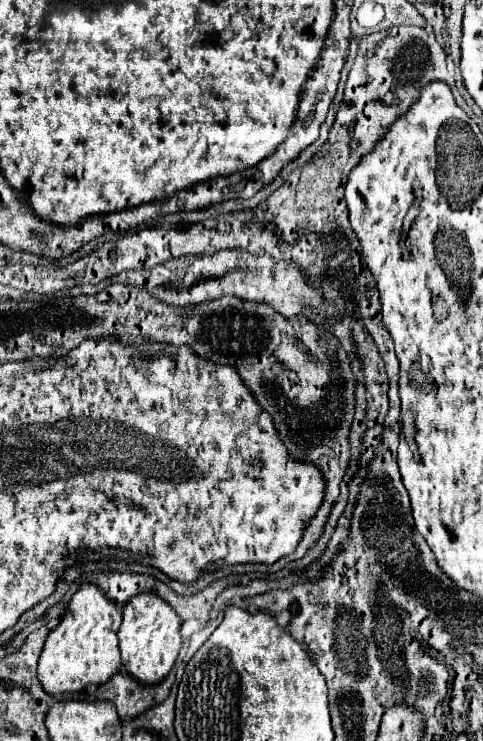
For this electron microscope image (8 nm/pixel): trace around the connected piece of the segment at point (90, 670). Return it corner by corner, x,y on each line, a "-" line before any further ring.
84,583
72,595
68,611
62,621
46,637
40,663
38,681
50,695
82,691
90,683
108,681
120,669
118,627
122,623
122,611
110,601
98,585

